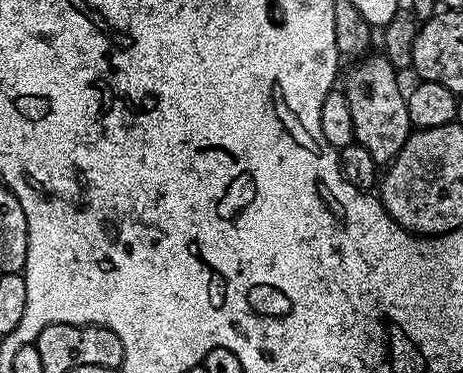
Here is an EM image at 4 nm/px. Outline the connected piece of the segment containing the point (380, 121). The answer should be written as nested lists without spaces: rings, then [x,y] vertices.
[[[371,56],[353,63],[356,65],[349,70],[346,102],[350,102],[350,114],[354,117],[355,143],[366,146],[366,151],[378,166],[387,166],[399,154],[402,146],[406,146],[406,138],[414,129],[405,93],[400,93],[400,84],[396,81],[397,69],[392,67],[387,56]]]

